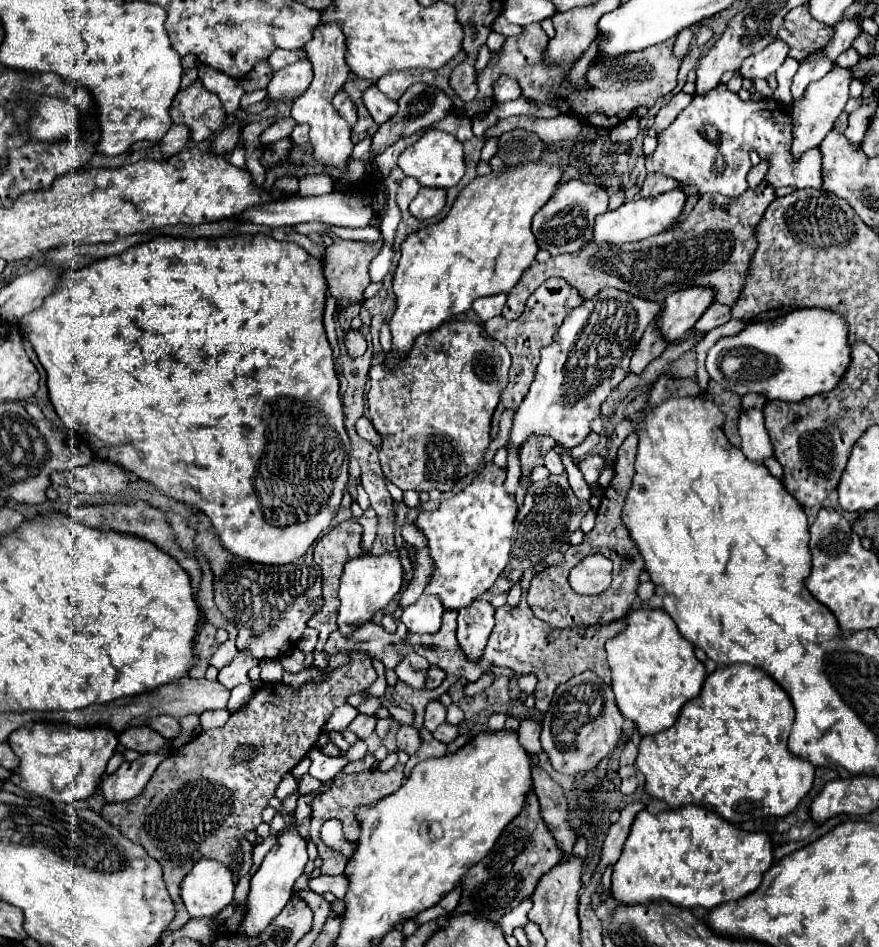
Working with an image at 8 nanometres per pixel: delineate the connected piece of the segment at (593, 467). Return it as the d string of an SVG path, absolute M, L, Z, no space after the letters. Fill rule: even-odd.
M587 455L581 463L579 463L579 469L581 473L585 475L585 481L589 485L595 485L599 475L601 475L601 467L603 467L603 459L599 455Z

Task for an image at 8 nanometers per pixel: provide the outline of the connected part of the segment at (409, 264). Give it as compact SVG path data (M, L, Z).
M529 161L529 165L519 165L515 171L493 171L489 175L475 177L465 189L461 189L449 215L443 221L425 227L405 239L401 245L399 265L393 273L397 311L389 321L393 333L393 347L387 353L389 367L403 359L417 335L433 331L455 315L469 311L475 299L493 293L509 293L517 285L521 273L535 261L539 251L535 235L531 233L531 219L549 201L561 175L563 171L559 167L547 167L545 161Z

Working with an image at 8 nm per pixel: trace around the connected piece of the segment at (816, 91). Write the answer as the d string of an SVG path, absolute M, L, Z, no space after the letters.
M831 69L821 81L813 81L809 89L805 89L805 97L801 101L791 103L791 119L793 119L793 147L791 153L795 157L803 155L807 149L817 147L823 137L833 129L835 119L843 111L849 99L849 85L853 81L851 69Z

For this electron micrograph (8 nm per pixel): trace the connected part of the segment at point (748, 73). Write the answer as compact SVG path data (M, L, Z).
M777 39L769 47L765 47L763 51L759 51L755 55L749 55L743 61L739 73L743 77L761 77L761 79L765 79L767 75L775 73L781 67L787 53L789 53L789 45L781 39Z

